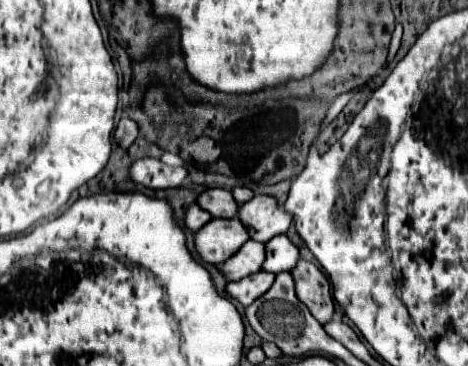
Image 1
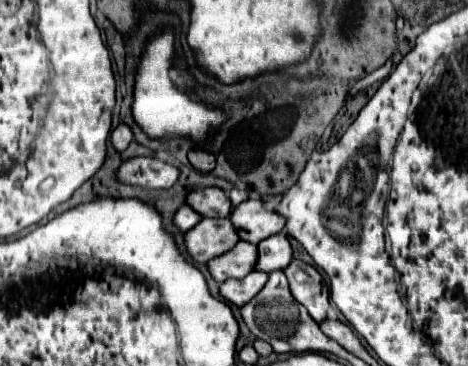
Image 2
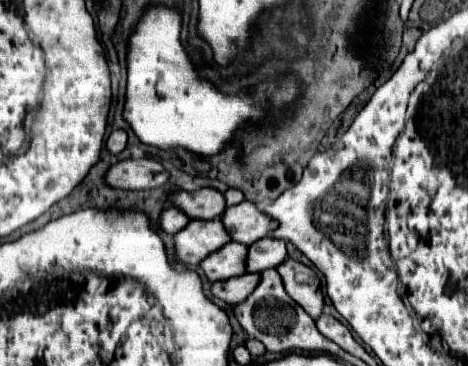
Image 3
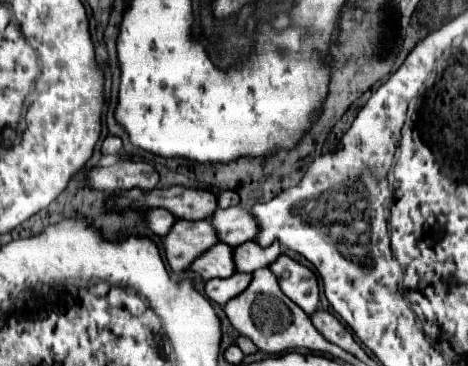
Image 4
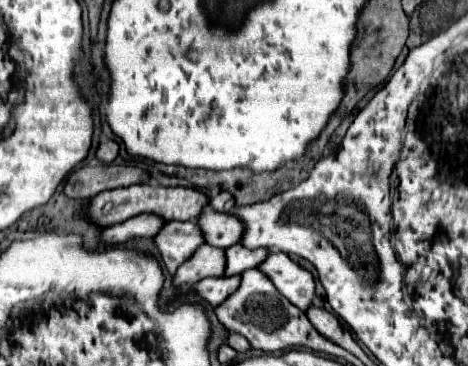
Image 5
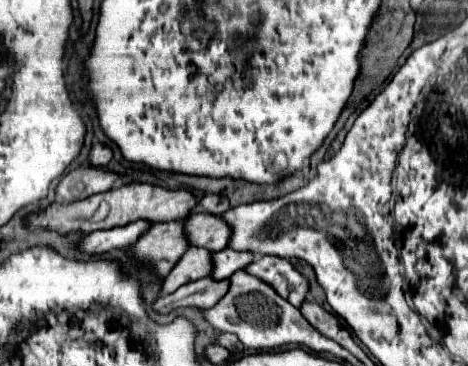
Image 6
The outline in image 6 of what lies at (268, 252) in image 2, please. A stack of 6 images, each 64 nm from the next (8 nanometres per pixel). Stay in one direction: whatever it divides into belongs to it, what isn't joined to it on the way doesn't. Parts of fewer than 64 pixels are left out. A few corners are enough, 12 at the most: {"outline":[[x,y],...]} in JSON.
{"outline":[[234,248],[214,252],[214,280],[246,268],[254,252]]}

